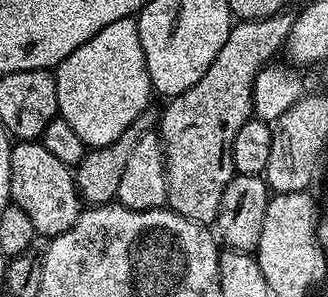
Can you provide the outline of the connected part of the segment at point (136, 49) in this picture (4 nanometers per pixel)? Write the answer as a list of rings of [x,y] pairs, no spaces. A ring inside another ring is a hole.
[[[135,18],[114,21],[114,25],[106,25],[106,29],[94,33],[90,41],[78,45],[78,49],[74,49],[70,57],[66,57],[54,68],[54,74],[58,85],[59,118],[64,119],[66,125],[70,125],[74,133],[78,133],[78,137],[82,137],[84,146],[88,149],[105,147],[118,141],[118,137],[126,133],[128,126],[143,111],[149,110],[148,98],[153,98],[154,95]]]

